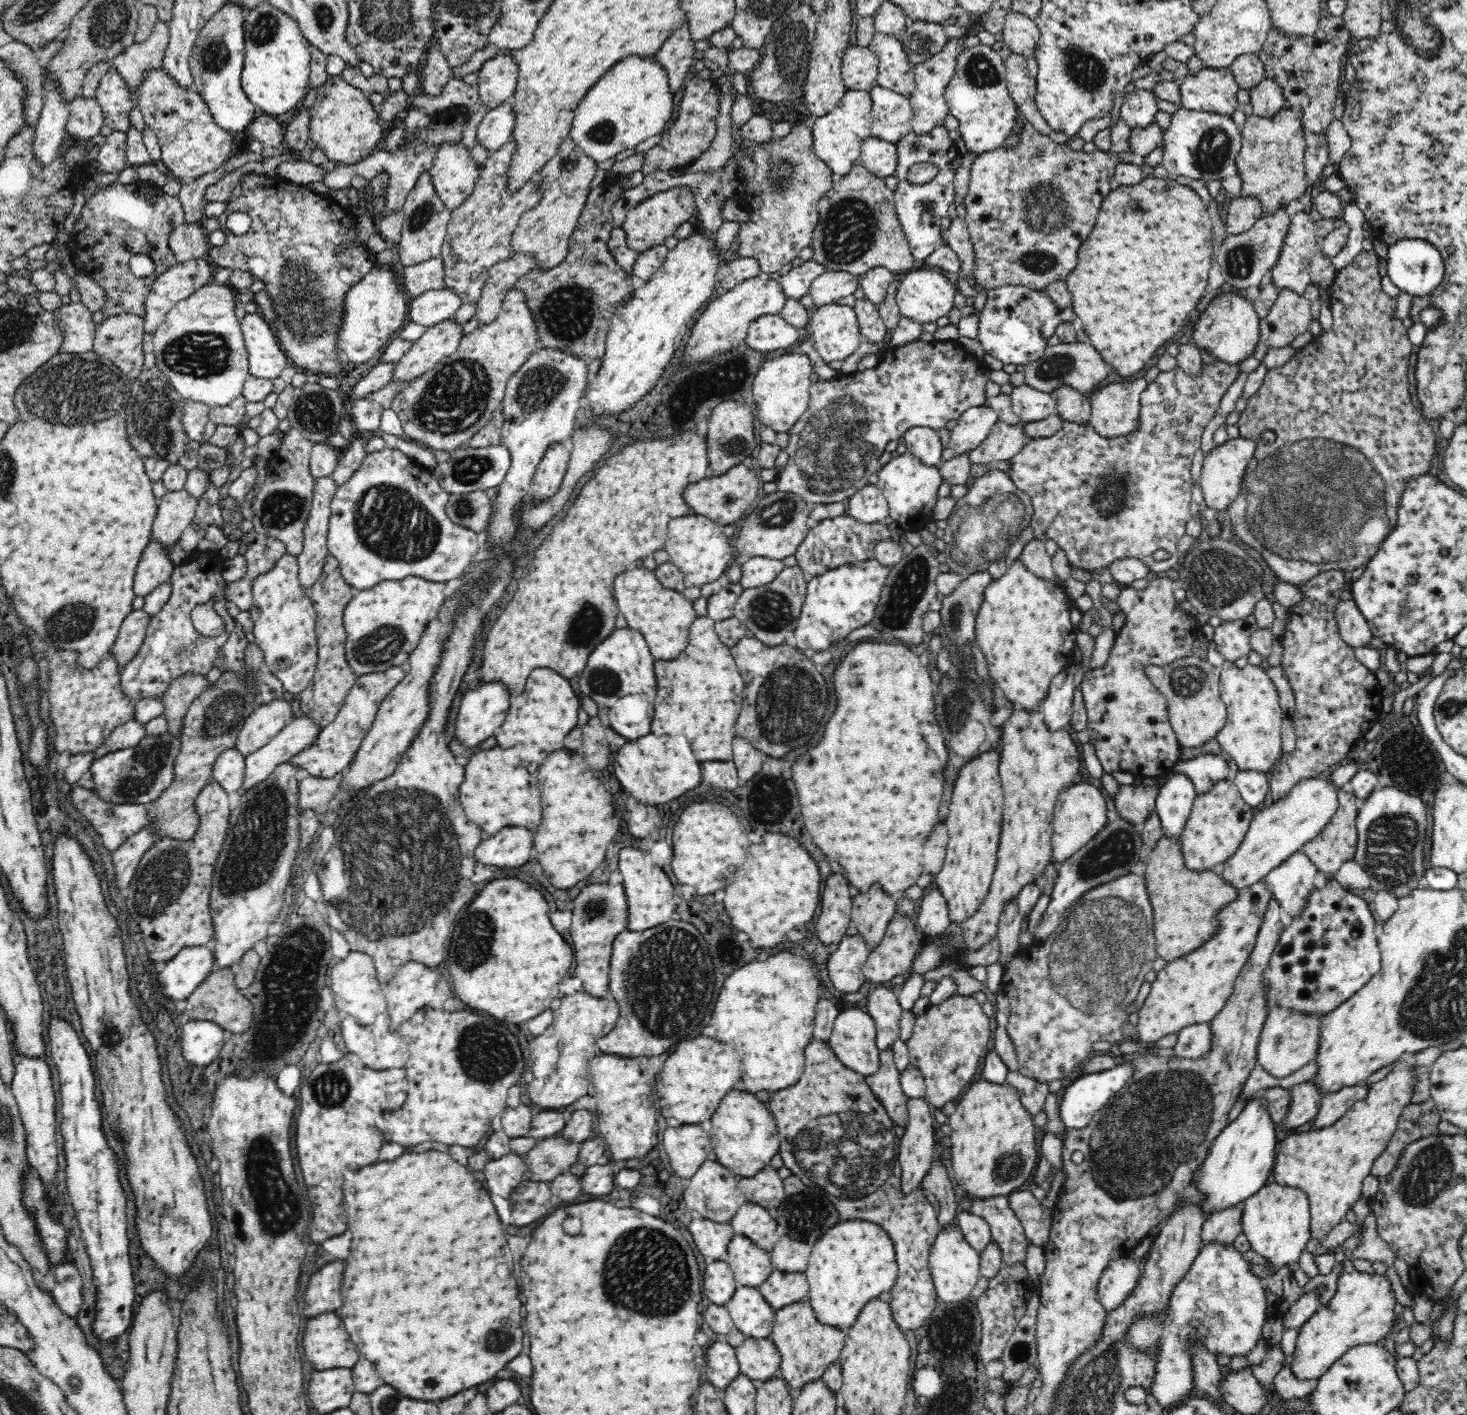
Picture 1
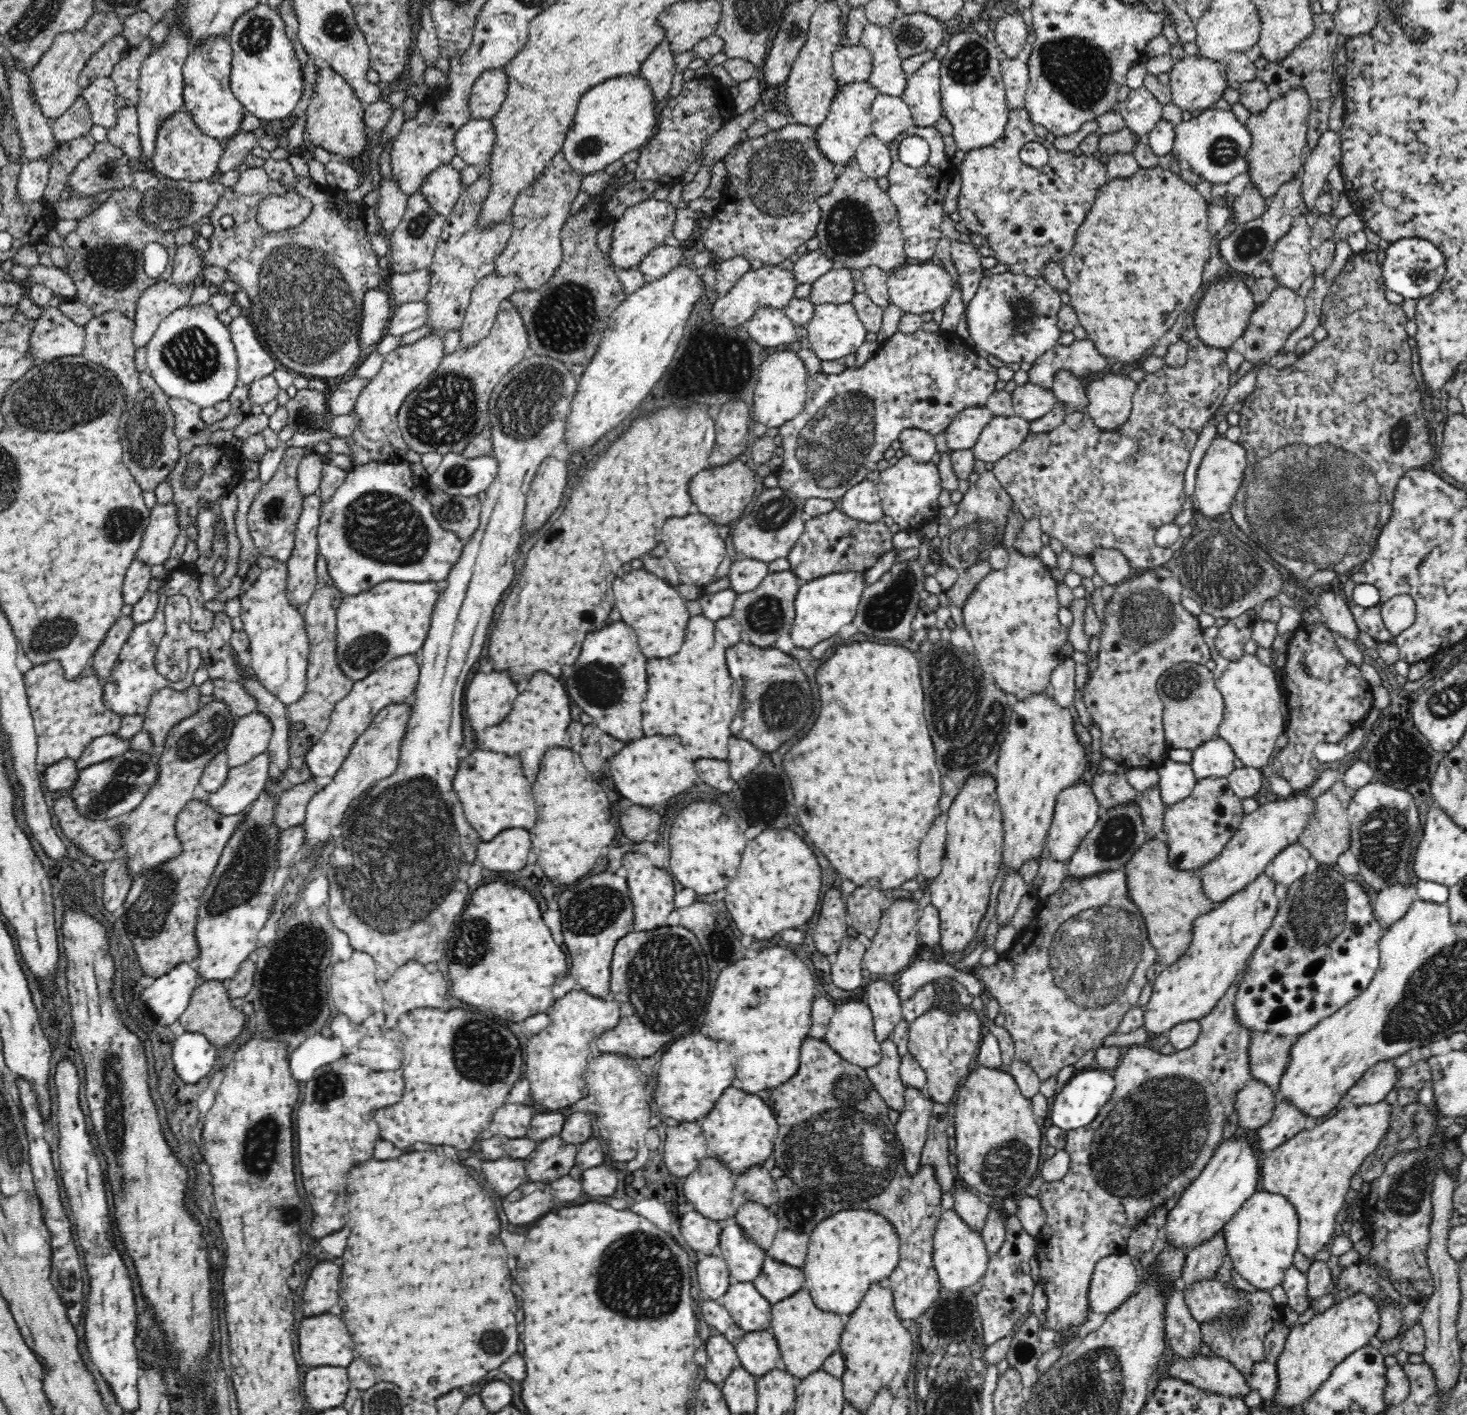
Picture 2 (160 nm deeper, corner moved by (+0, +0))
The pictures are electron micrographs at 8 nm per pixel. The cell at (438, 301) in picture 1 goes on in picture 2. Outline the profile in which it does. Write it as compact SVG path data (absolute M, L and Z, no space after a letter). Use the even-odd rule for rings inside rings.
M424 300L396 305L392 310L392 318L386 326L385 336L402 337L404 334L408 334L410 330L422 327L426 316L428 316L426 310L428 307L426 307Z

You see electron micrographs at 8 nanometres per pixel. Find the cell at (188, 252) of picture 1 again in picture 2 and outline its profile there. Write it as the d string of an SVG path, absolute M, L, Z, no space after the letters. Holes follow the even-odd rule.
M195 244L178 247L170 261L172 268L170 283L177 287L189 287L201 281L200 270L205 263Z

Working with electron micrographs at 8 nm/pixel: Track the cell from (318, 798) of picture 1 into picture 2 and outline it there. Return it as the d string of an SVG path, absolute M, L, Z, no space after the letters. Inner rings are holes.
M312 779L304 784L299 784L284 791L278 796L276 806L274 806L274 817L271 820L273 826L279 832L284 832L288 828L302 825L304 822L306 806L313 794L320 790L320 786Z

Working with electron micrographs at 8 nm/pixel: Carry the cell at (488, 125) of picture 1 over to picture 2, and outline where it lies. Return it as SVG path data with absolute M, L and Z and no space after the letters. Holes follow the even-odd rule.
M469 120L456 132L453 145L454 155L474 167L486 164L492 144L495 142L495 133L490 120Z

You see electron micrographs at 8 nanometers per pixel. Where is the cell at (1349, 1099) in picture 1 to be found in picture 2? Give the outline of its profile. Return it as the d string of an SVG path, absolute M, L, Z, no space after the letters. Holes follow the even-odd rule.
M1392 1060L1376 1062L1348 1090L1344 1104L1362 1106L1384 1101L1397 1084L1398 1072Z

